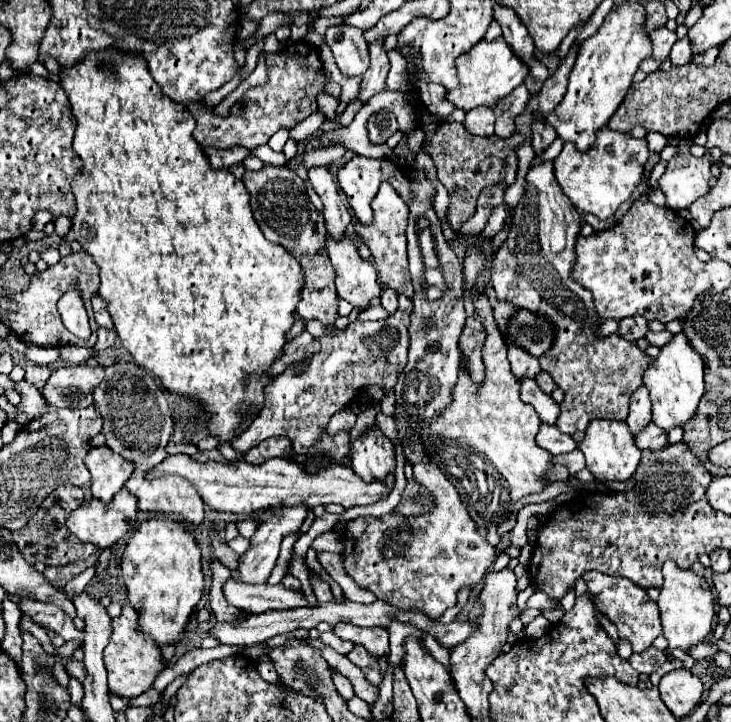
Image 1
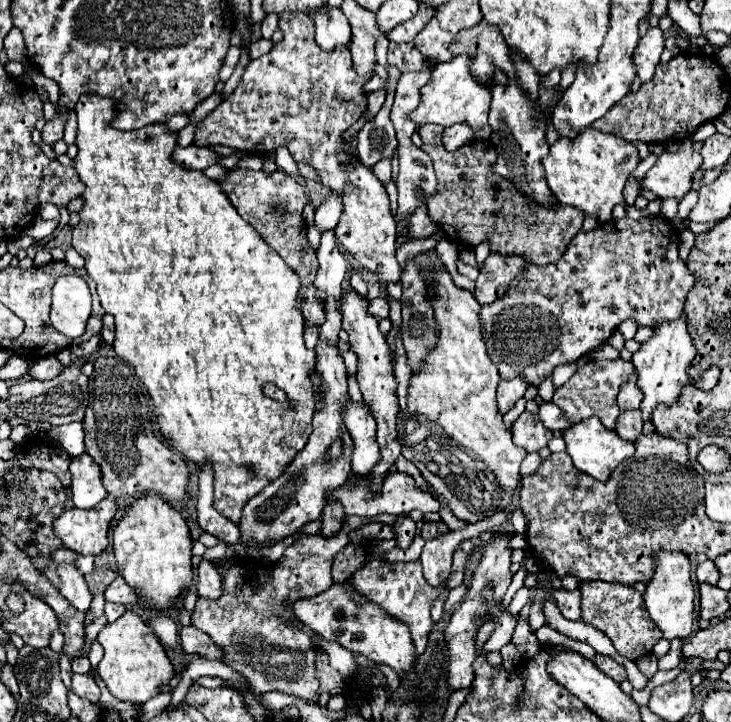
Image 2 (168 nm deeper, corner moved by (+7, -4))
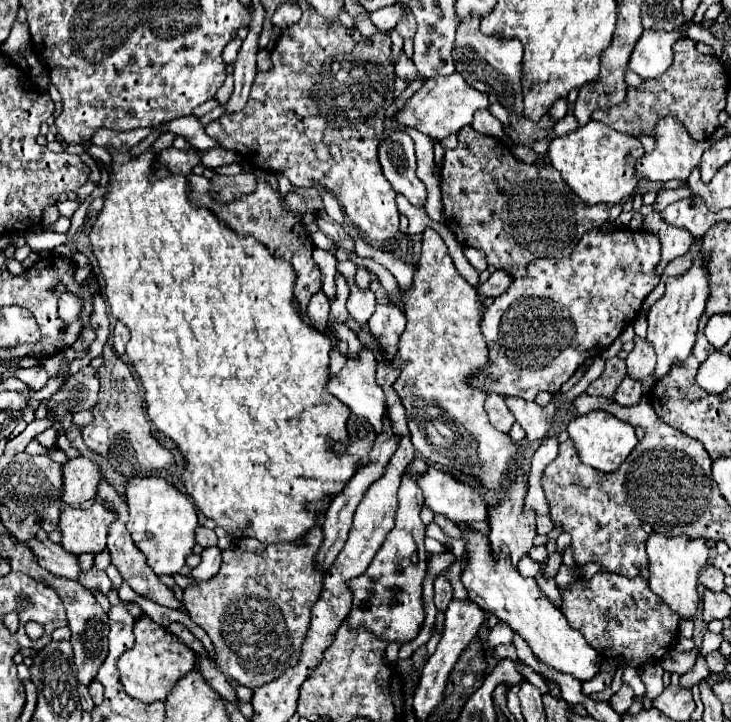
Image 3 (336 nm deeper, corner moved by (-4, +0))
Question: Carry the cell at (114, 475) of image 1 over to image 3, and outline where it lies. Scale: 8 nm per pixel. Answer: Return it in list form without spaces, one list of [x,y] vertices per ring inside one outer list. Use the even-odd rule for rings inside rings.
[[[75,458],[69,460],[63,466],[63,486],[61,486],[61,502],[67,506],[81,506],[87,500],[95,500],[95,484],[99,484],[99,476],[101,470],[95,462],[91,462],[89,458]]]

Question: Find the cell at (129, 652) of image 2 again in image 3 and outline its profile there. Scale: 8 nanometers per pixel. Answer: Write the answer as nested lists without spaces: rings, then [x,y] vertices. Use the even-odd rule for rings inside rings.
[[[145,614],[135,620],[133,634],[135,634],[135,646],[123,652],[117,664],[121,672],[121,684],[125,692],[135,700],[141,700],[145,704],[157,700],[163,702],[167,698],[167,692],[171,692],[171,688],[175,686],[175,682],[195,668],[195,654],[189,648],[185,648],[185,644],[179,644],[175,636],[171,636],[163,626],[155,624]]]

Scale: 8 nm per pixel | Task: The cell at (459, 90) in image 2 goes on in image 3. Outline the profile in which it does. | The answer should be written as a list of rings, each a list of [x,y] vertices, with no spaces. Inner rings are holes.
[[[455,74],[451,76],[441,76],[441,78],[429,78],[403,106],[403,110],[399,110],[393,120],[399,126],[405,128],[415,128],[427,136],[431,136],[433,140],[443,140],[451,134],[457,134],[463,126],[471,124],[475,110],[479,108],[487,108],[489,100],[483,92],[471,90],[467,88],[467,84],[463,84],[463,78]]]

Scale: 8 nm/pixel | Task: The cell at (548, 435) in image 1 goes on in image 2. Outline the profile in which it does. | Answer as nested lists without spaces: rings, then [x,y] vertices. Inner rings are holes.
[[[524,412],[512,424],[512,432],[514,432],[514,444],[522,446],[526,452],[540,452],[554,438],[554,434],[548,428],[544,428],[538,414],[532,412]]]

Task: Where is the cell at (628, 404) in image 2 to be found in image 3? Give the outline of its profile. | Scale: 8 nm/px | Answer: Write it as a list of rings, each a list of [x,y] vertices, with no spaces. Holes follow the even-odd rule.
[[[635,336],[635,348],[625,358],[625,364],[627,364],[627,374],[643,382],[655,370],[655,352],[651,348],[651,342]]]

